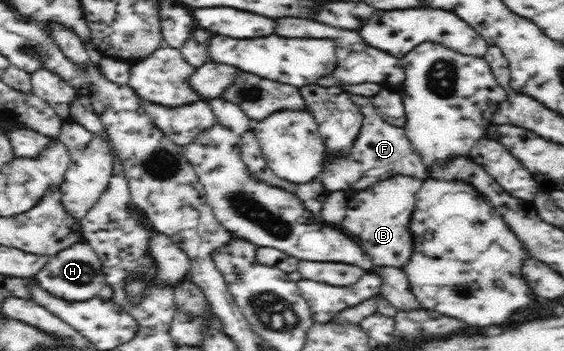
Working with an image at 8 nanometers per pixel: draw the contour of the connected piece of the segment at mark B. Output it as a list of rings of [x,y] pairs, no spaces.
[[[394,175],[392,178],[375,182],[366,190],[358,190],[348,202],[342,228],[372,257],[374,264],[400,269],[412,256],[414,245],[409,224],[412,211],[416,208],[415,194],[422,183],[420,178]]]

